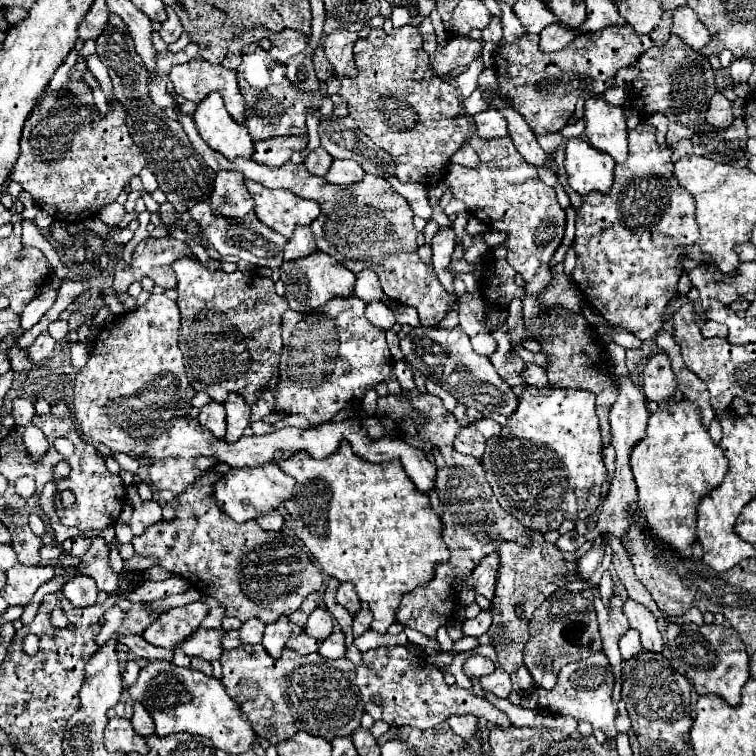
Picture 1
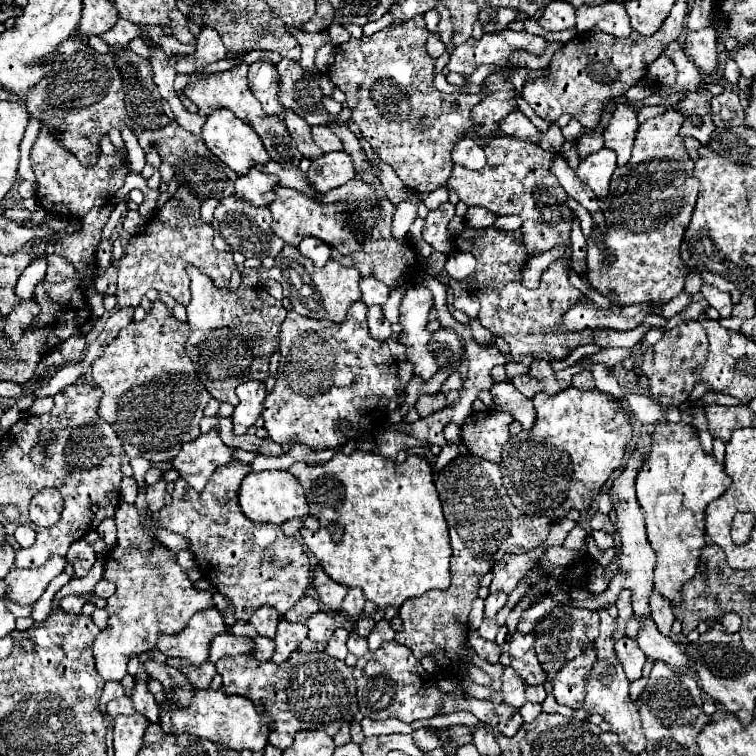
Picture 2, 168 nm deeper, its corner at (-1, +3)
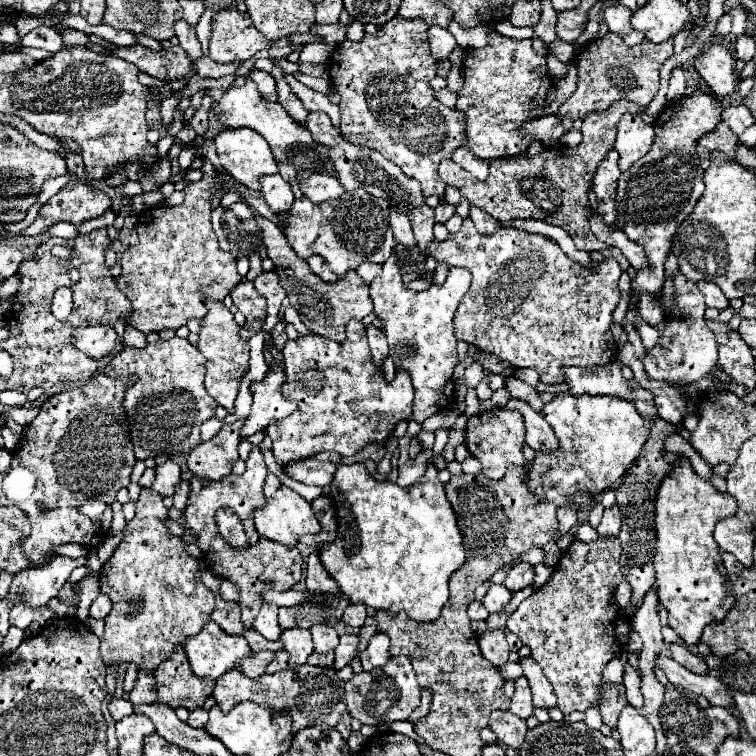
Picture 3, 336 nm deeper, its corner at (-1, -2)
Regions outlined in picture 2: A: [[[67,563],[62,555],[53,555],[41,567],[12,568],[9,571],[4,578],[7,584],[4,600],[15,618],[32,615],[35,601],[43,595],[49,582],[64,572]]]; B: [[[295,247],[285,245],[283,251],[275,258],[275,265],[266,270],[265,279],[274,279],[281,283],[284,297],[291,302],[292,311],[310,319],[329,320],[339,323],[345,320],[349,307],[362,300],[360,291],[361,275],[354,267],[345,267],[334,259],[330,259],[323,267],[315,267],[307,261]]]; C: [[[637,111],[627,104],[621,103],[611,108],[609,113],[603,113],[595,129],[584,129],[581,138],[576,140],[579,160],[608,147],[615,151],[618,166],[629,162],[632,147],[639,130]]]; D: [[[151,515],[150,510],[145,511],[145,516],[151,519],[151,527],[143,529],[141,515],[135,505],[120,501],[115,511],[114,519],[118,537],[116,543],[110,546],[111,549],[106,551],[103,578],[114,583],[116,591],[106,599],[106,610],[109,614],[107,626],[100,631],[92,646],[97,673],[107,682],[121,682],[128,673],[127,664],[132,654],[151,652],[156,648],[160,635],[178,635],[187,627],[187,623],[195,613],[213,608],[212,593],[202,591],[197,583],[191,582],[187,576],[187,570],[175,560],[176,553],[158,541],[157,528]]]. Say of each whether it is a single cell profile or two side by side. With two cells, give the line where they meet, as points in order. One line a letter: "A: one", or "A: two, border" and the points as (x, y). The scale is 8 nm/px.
A: two, border (6, 598), (21, 605), (30, 604), (32, 606)
B: one
C: two, border (614, 108), (606, 126), (602, 130), (605, 146)
D: one

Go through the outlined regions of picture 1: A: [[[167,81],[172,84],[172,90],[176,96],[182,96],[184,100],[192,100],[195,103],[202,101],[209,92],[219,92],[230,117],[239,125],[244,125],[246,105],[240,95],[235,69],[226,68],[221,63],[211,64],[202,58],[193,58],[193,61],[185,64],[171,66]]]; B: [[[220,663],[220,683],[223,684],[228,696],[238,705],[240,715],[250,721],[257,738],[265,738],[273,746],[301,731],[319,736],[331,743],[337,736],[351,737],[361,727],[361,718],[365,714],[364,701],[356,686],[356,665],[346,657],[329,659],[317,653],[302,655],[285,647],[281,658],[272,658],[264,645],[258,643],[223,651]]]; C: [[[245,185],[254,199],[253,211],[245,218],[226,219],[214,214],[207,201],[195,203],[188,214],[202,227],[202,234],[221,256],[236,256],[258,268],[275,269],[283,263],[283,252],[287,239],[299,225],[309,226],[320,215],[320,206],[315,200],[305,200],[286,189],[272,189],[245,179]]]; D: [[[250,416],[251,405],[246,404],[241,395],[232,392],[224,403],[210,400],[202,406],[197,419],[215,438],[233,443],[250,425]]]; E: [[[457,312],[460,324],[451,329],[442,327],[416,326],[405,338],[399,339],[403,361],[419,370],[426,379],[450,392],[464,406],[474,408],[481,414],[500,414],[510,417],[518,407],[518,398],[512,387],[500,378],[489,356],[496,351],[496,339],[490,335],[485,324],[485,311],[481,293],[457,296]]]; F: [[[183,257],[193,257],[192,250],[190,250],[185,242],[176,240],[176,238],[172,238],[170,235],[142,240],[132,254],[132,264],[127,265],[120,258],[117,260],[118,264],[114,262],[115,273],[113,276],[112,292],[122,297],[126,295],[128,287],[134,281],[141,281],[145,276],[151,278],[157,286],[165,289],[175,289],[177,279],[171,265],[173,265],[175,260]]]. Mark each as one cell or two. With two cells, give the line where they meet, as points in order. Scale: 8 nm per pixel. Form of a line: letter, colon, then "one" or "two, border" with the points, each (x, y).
A: one
B: one
C: two, border (253, 210), (270, 228), (287, 238)
D: two, border (223, 403), (225, 412), (224, 438)
E: two, border (459, 325), (468, 336), (471, 347), (477, 353), (488, 357)
F: one

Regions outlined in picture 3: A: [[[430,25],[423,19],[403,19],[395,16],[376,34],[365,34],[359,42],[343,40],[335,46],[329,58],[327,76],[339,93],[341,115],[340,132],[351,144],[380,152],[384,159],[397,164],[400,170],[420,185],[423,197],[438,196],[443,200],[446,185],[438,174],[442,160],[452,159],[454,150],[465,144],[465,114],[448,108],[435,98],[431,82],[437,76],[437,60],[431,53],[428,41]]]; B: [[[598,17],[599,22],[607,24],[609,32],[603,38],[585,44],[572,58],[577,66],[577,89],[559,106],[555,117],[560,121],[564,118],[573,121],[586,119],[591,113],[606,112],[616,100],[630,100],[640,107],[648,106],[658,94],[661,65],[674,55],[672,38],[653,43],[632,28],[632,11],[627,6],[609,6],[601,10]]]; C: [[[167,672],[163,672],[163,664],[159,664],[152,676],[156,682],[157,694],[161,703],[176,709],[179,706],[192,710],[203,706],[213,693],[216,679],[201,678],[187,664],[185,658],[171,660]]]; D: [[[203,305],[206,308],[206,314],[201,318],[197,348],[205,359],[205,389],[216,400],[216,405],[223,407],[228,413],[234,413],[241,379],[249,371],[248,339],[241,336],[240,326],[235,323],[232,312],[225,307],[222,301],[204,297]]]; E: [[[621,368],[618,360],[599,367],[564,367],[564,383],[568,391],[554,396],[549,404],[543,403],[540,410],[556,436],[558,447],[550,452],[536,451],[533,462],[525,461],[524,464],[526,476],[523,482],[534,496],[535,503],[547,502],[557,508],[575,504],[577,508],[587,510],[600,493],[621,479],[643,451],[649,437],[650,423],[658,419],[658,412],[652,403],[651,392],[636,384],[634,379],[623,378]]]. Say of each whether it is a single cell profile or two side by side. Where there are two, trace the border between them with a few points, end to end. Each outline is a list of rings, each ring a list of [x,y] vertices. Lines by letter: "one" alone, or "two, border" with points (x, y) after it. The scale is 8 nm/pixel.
A: one
B: two, border (609, 32), (614, 32), (630, 46), (644, 39)
C: one
D: one
E: two, border (566, 392), (575, 398), (587, 394), (614, 395), (627, 399), (636, 411), (650, 422)

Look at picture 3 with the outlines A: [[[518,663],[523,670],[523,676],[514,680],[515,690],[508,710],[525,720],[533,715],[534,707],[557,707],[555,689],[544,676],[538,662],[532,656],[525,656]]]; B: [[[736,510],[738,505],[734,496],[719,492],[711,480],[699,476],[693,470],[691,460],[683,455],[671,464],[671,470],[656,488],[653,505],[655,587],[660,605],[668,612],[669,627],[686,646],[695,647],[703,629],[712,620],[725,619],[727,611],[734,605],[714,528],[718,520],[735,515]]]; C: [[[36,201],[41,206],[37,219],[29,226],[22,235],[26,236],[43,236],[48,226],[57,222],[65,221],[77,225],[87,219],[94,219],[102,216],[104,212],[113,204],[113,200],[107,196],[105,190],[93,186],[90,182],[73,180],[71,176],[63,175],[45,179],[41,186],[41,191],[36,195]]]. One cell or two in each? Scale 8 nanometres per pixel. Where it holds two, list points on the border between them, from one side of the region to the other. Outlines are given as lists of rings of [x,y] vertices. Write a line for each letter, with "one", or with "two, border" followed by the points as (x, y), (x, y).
A: two, border (524, 674), (530, 690), (534, 706)
B: one
C: two, border (72, 179), (47, 201), (42, 203)

